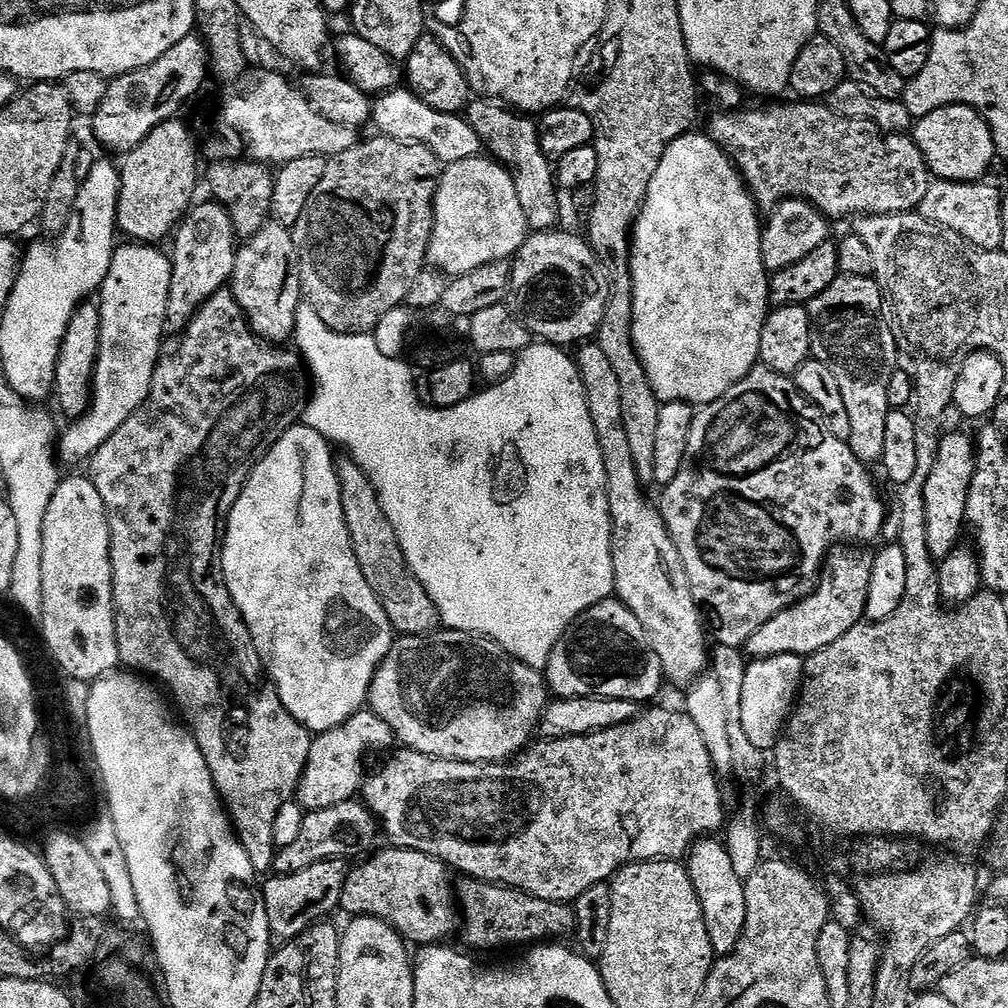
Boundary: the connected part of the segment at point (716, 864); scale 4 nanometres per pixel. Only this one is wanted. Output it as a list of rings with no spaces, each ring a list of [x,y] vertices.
[[[720,838],[697,840],[686,857],[686,867],[690,882],[698,894],[698,902],[702,906],[706,934],[710,934],[713,953],[717,957],[729,956],[738,946],[746,926],[745,879],[739,877],[734,870],[725,841]]]

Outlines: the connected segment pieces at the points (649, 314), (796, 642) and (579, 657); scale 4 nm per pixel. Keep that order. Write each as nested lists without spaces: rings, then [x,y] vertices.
[[[689,130],[679,136],[666,150],[662,162],[658,162],[658,170],[654,170],[654,178],[650,178],[648,193],[636,222],[632,226],[632,285],[634,286],[634,314],[632,315],[632,337],[638,358],[646,370],[646,378],[650,378],[650,386],[654,394],[662,402],[686,402],[693,406],[703,406],[722,398],[730,386],[742,382],[757,367],[760,359],[760,343],[762,342],[762,326],[770,311],[768,282],[770,273],[764,269],[762,262],[762,216],[758,205],[752,198],[740,171],[736,169],[731,158],[706,134],[699,136],[696,130]]]
[[[837,546],[828,553],[816,588],[805,600],[782,610],[766,626],[758,626],[750,634],[746,652],[752,660],[762,660],[767,656],[794,654],[805,658],[814,655],[822,646],[830,646],[846,634],[854,625],[865,619],[866,594],[870,588],[872,556],[856,546]]]
[[[609,598],[590,606],[564,631],[548,659],[546,683],[556,698],[597,696],[652,702],[666,681],[642,622],[618,598]]]

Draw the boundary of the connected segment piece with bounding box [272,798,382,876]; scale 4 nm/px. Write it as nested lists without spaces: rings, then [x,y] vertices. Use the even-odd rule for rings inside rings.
[[[356,798],[338,802],[338,806],[330,806],[326,810],[314,810],[303,818],[300,833],[276,853],[272,872],[277,876],[298,874],[298,870],[307,870],[309,866],[318,866],[318,862],[327,860],[347,861],[348,856],[363,857],[377,847],[376,835],[379,837],[382,832],[376,813]]]

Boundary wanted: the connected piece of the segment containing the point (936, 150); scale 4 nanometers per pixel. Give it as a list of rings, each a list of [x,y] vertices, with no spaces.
[[[947,104],[919,117],[912,137],[922,150],[929,173],[937,179],[977,183],[996,160],[992,128],[972,107],[965,104]]]

